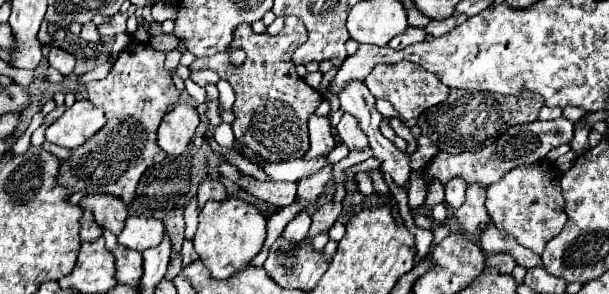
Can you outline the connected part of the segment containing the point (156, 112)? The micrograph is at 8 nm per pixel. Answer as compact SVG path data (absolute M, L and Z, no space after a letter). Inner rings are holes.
M130 37L130 43L114 61L108 77L86 85L88 99L104 107L108 121L100 133L74 149L72 157L62 163L58 183L70 193L110 193L128 203L134 199L136 185L144 171L166 157L156 145L156 129L180 93L172 83L172 73L164 67L164 57L164 51L156 51L148 43L136 43Z

